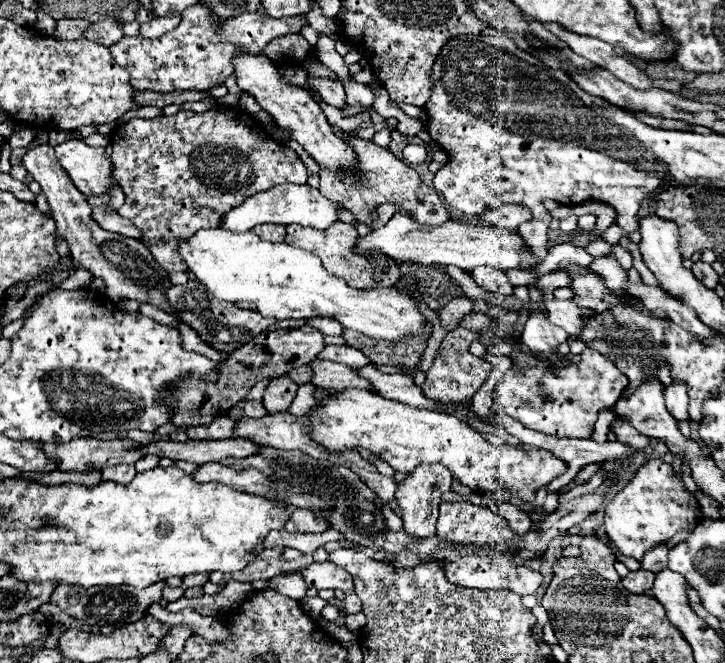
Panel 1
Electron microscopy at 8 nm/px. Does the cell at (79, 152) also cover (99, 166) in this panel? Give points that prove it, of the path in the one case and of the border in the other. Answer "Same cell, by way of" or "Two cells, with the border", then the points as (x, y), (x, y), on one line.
Same cell, by way of (89, 160)

